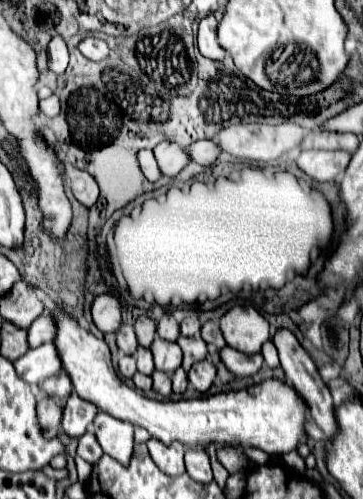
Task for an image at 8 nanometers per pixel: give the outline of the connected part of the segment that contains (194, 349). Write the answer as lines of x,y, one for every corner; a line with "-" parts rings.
179,336
177,344
183,350
183,364
181,364
183,370
189,370
197,360
205,360
207,356
207,344
201,340
201,336
193,336
193,338

